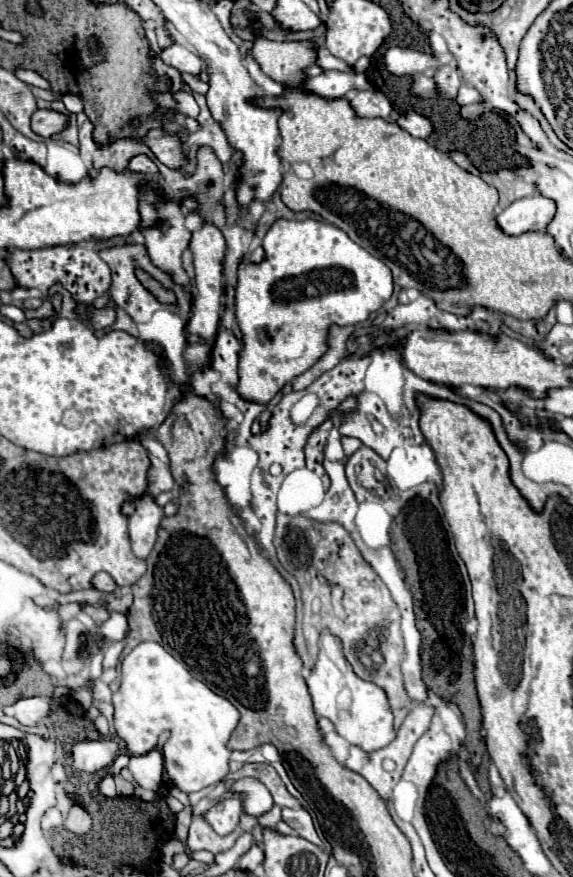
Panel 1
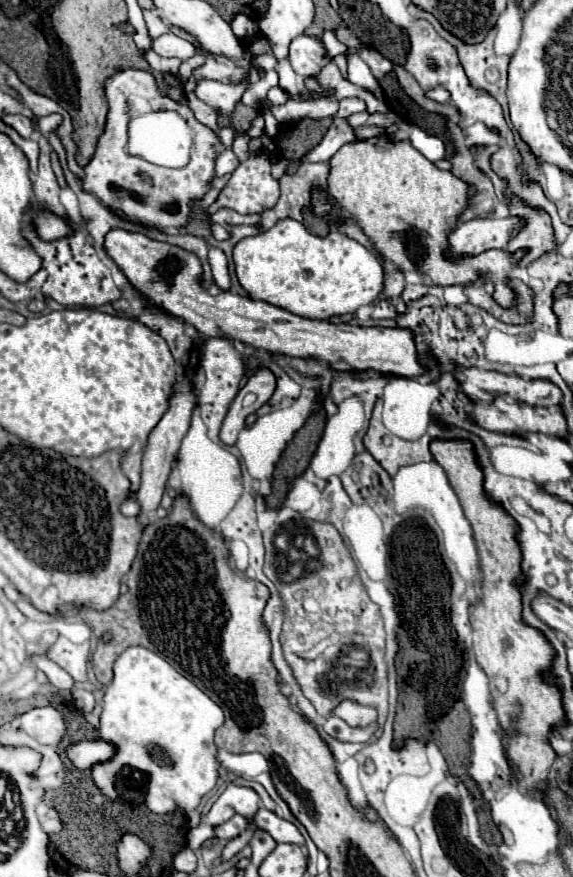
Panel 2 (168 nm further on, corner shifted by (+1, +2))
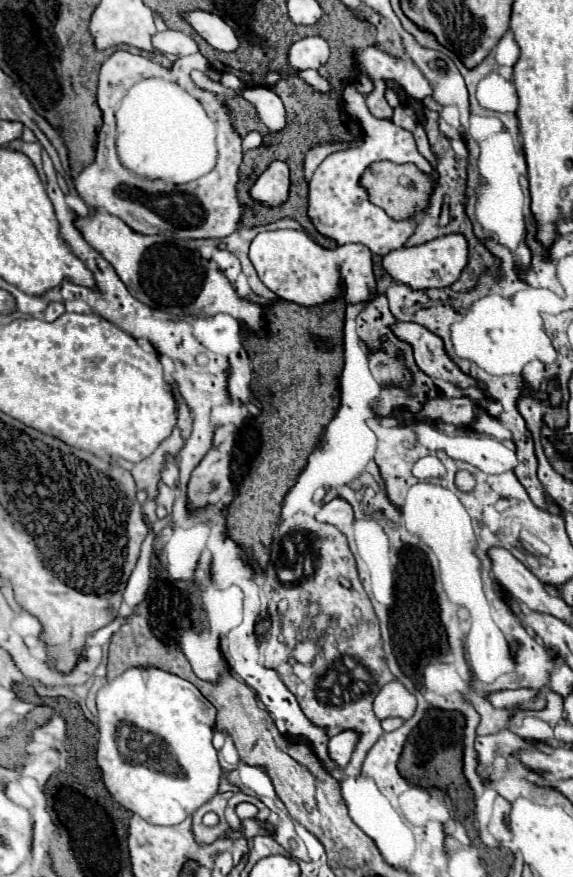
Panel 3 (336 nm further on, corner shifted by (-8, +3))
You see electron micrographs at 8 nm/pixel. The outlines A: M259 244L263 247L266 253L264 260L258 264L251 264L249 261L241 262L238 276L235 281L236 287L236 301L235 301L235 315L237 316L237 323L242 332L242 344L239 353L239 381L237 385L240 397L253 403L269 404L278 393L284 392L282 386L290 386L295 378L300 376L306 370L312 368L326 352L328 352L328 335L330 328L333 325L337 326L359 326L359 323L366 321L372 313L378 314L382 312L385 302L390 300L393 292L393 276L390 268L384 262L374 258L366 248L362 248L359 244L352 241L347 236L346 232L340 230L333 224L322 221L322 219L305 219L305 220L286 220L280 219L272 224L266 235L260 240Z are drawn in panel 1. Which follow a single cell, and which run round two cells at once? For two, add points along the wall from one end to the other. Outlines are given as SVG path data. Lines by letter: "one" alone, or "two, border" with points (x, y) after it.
A: one

